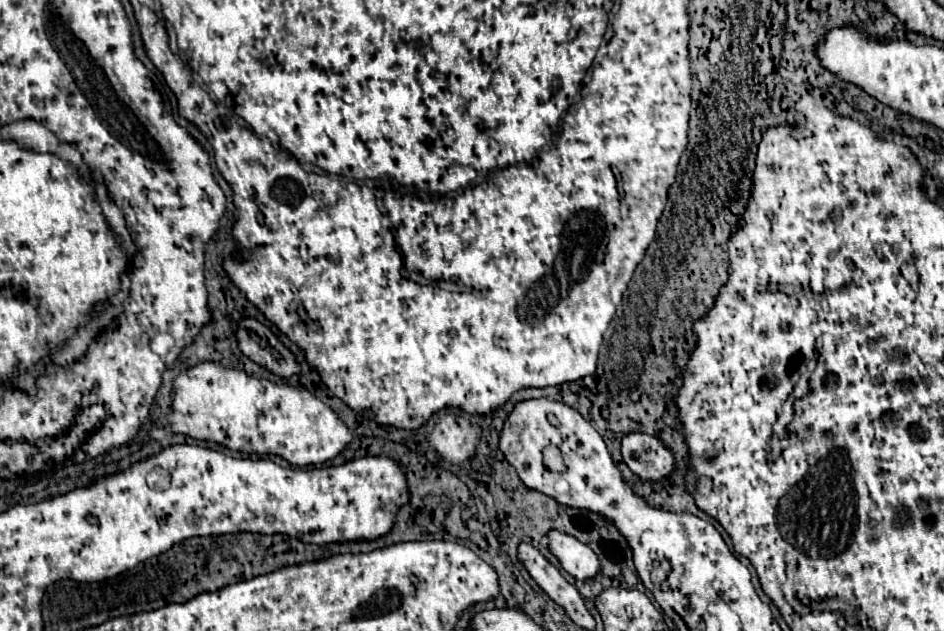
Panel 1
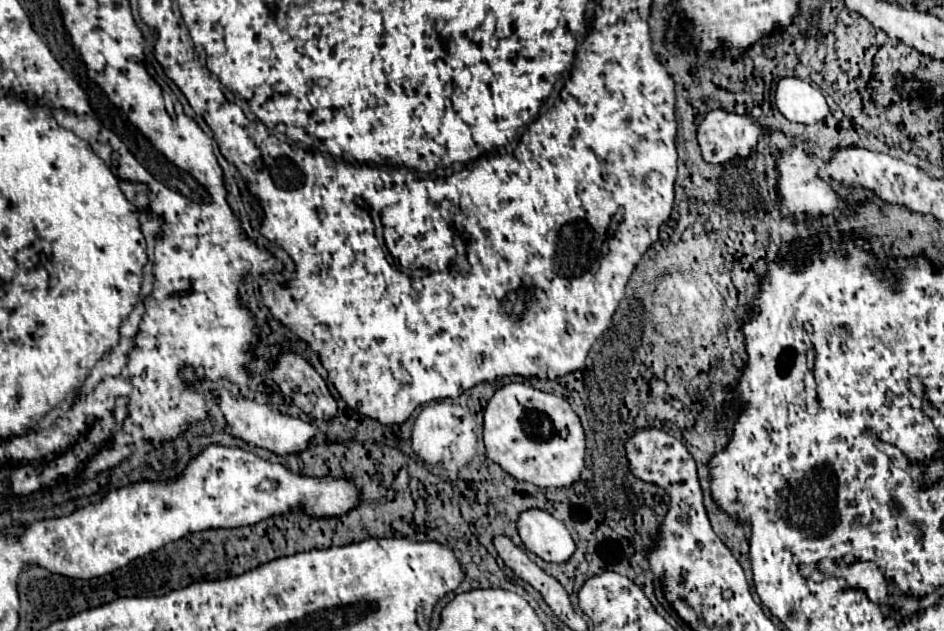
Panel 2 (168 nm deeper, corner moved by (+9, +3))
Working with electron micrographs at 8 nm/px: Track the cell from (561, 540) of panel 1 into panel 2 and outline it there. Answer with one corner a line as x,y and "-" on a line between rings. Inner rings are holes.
542,510
522,512
518,518
518,534
524,546
546,562
564,564
576,548
566,526

